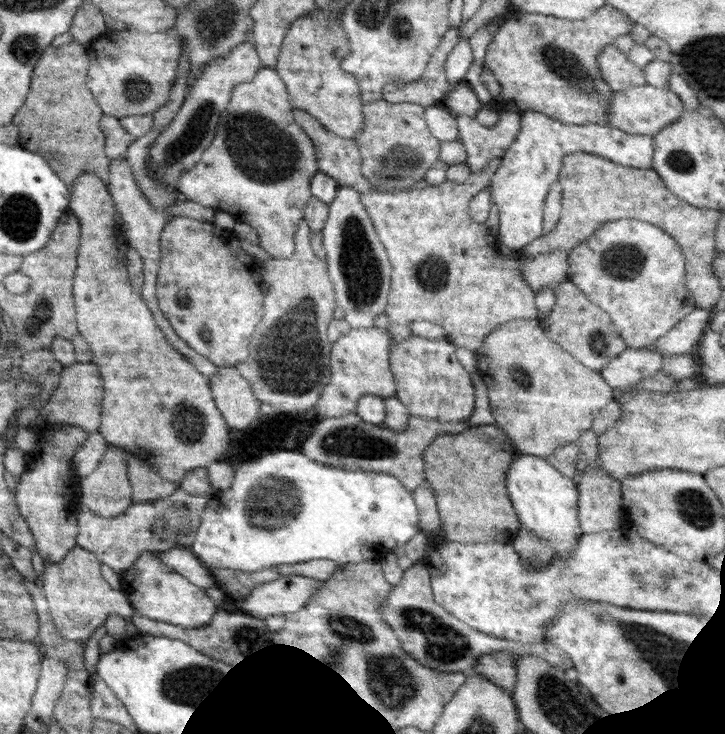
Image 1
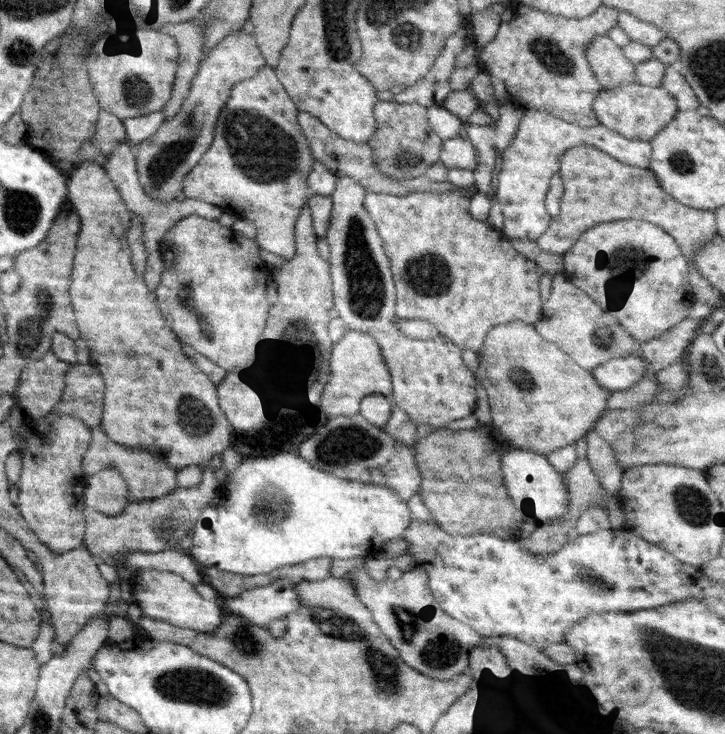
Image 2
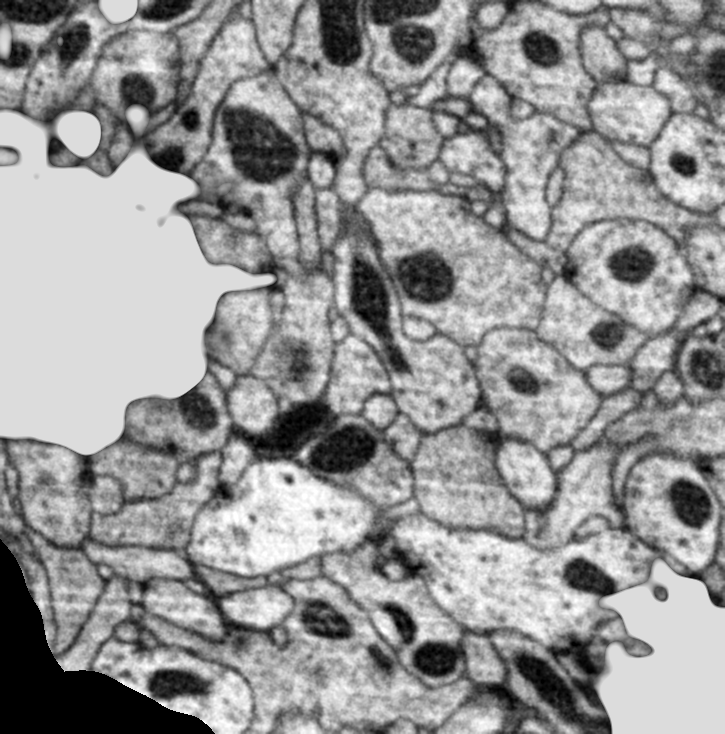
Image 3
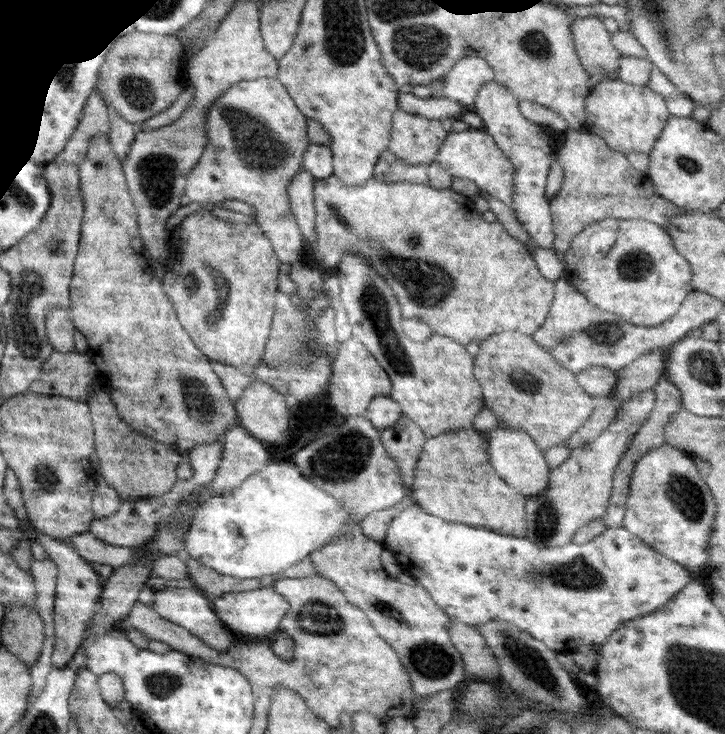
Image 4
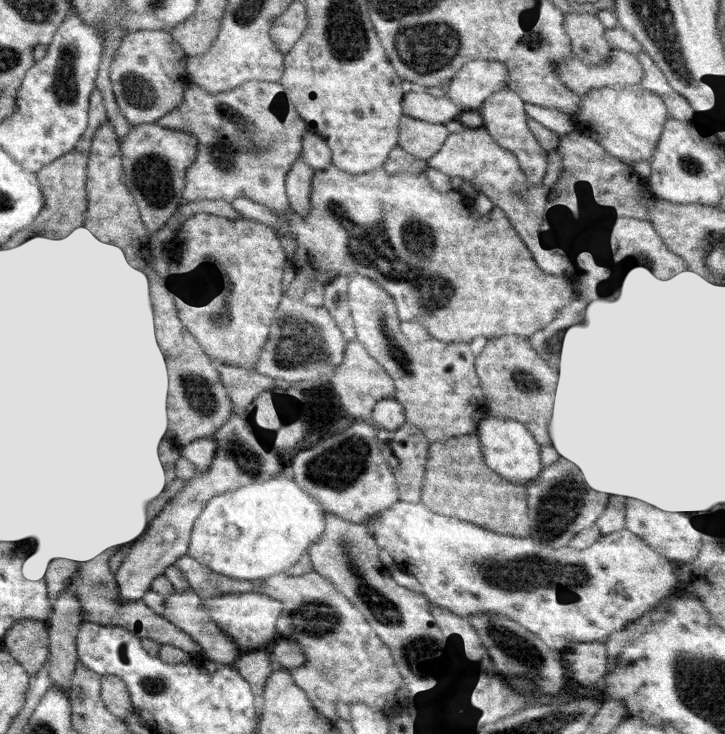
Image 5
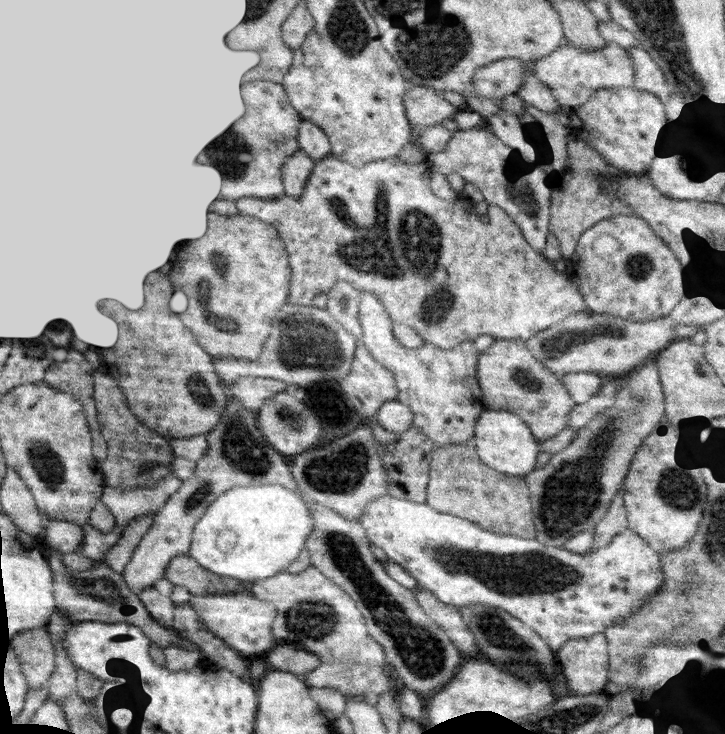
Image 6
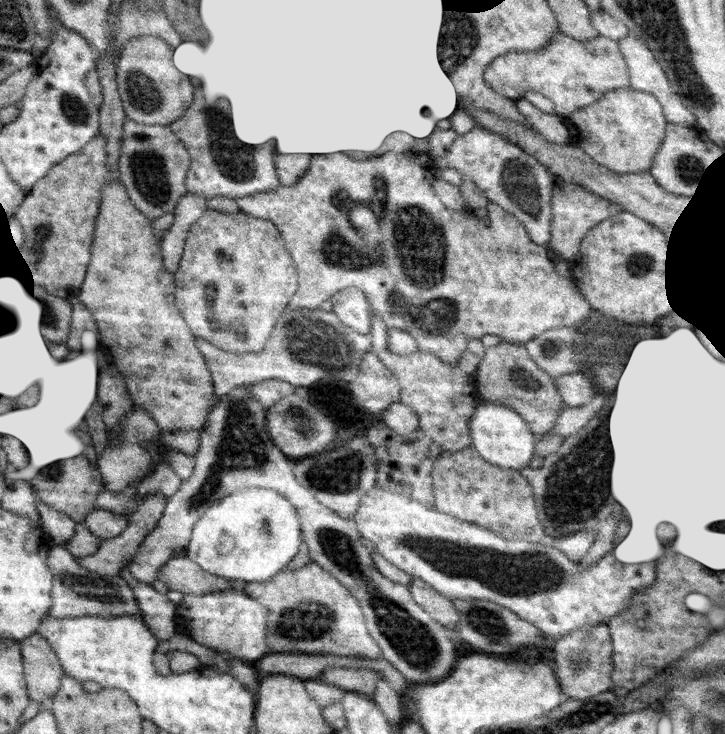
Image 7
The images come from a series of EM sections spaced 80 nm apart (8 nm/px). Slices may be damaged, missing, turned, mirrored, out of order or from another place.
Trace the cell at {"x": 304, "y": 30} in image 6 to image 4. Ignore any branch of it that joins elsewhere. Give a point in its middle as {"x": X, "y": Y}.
{"x": 280, "y": 17}

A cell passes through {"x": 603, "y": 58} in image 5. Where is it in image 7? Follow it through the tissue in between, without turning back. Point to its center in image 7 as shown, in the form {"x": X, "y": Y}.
{"x": 574, "y": 17}

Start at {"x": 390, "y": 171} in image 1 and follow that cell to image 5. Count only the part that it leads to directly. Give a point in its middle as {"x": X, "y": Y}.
{"x": 423, "y": 140}

